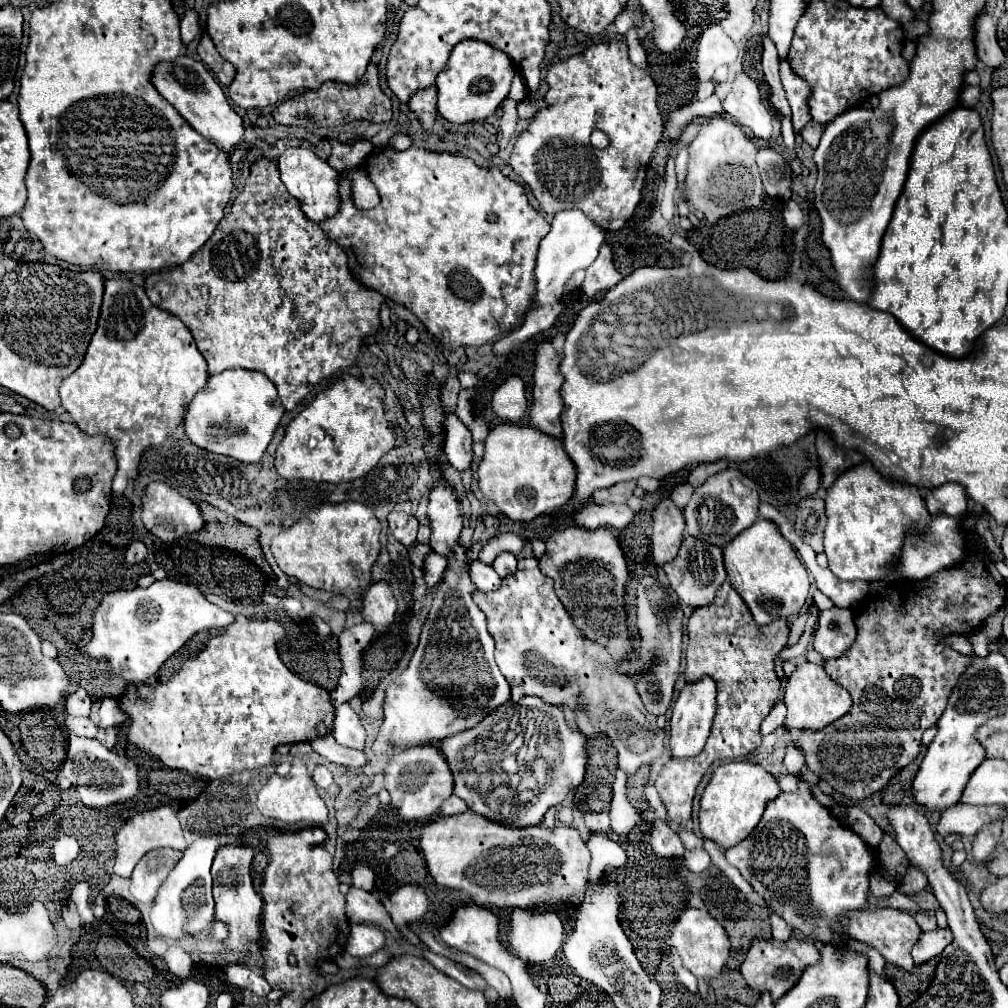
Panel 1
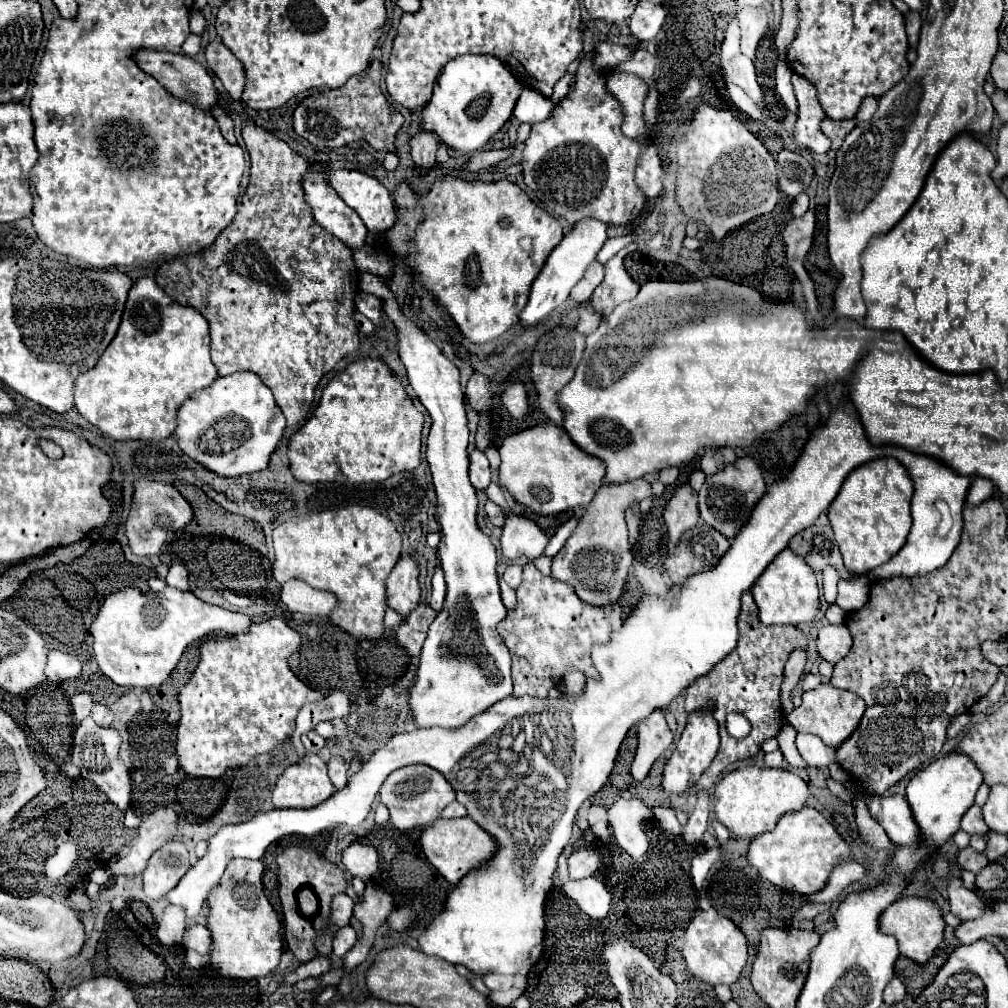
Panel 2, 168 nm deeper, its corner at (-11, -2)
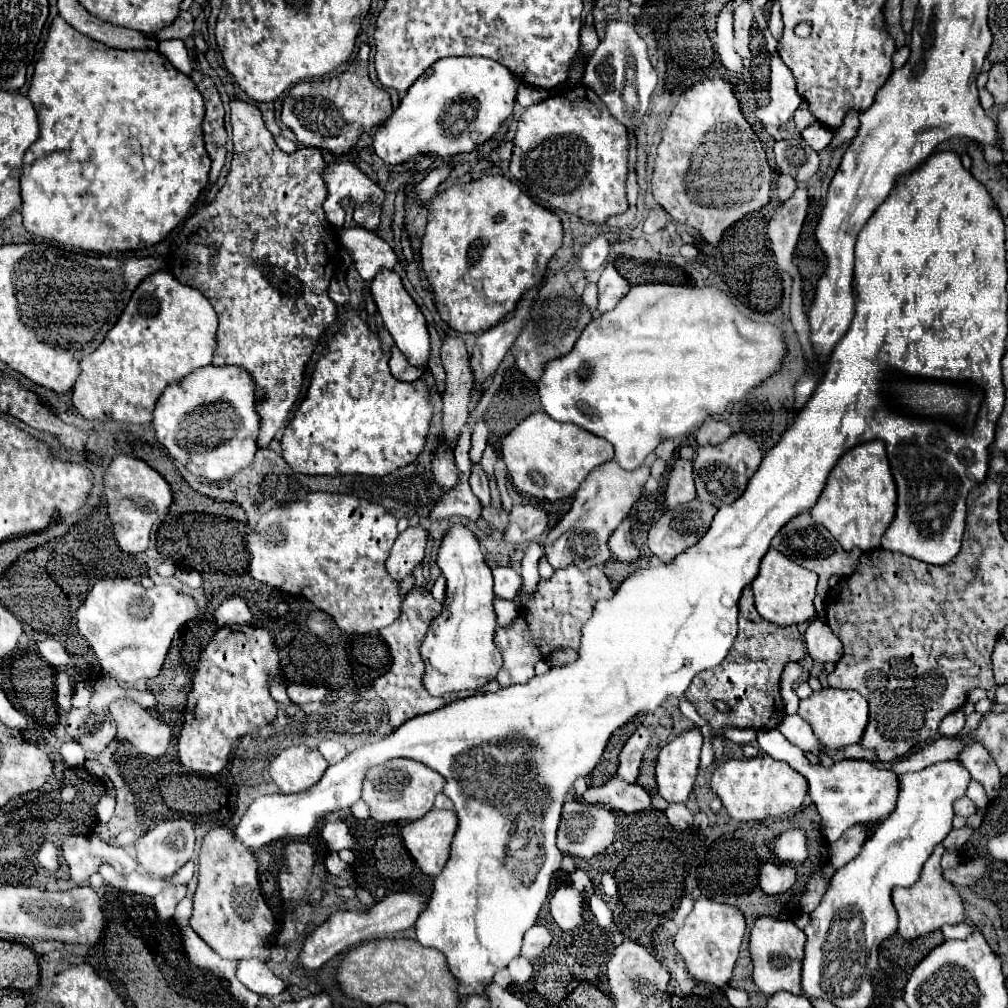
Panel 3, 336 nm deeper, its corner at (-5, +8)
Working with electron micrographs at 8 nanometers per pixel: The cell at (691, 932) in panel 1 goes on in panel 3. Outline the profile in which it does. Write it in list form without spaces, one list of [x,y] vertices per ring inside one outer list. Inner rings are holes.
[[[697,899],[693,911],[685,917],[681,929],[673,935],[673,945],[677,945],[677,951],[683,955],[686,968],[695,980],[721,988],[729,984],[743,935],[745,919],[737,907],[711,899]]]

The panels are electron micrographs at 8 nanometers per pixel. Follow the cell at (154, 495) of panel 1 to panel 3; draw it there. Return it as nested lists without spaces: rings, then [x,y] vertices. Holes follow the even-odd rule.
[[[115,455],[105,473],[105,493],[107,493],[109,519],[113,523],[113,533],[119,547],[125,553],[145,551],[149,545],[149,531],[153,523],[159,517],[165,517],[173,503],[169,483],[145,461],[129,455]]]

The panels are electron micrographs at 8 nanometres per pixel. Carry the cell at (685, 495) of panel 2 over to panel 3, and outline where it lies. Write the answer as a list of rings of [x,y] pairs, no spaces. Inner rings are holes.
[[[677,459],[667,483],[665,491],[665,503],[669,509],[675,509],[677,505],[689,503],[695,499],[695,485],[693,485],[693,461]]]

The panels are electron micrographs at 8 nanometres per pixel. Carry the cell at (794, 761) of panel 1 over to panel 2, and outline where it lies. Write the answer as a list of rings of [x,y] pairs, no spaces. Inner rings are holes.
[[[797,733],[797,749],[807,765],[825,769],[831,763],[835,763],[835,749],[827,747],[817,735],[809,733]]]

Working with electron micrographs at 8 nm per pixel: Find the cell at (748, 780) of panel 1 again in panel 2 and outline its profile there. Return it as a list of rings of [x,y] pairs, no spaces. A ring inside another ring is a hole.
[[[739,767],[727,773],[715,787],[715,815],[737,837],[753,839],[761,833],[775,829],[777,821],[793,811],[805,807],[809,797],[809,785],[793,771],[767,769],[767,767]]]

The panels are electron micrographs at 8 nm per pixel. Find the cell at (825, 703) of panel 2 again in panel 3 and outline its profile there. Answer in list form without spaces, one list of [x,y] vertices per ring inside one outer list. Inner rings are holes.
[[[825,687],[825,689],[813,691],[811,697],[801,699],[797,715],[801,715],[811,725],[813,733],[817,735],[817,739],[821,741],[823,747],[839,749],[845,745],[859,743],[861,733],[865,731],[865,721],[867,721],[869,709],[867,709],[867,701],[861,693],[857,693],[853,689]]]

